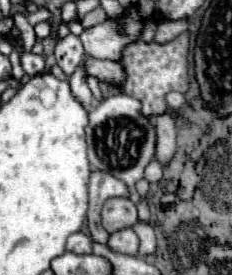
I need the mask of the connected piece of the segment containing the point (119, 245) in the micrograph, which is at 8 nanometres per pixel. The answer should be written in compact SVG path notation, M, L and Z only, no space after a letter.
M125 228L125 230L113 232L113 234L109 236L109 244L107 244L107 246L109 246L111 250L115 250L115 252L135 256L135 254L137 254L137 248L139 248L139 238L137 238L137 234L133 232L133 228Z

